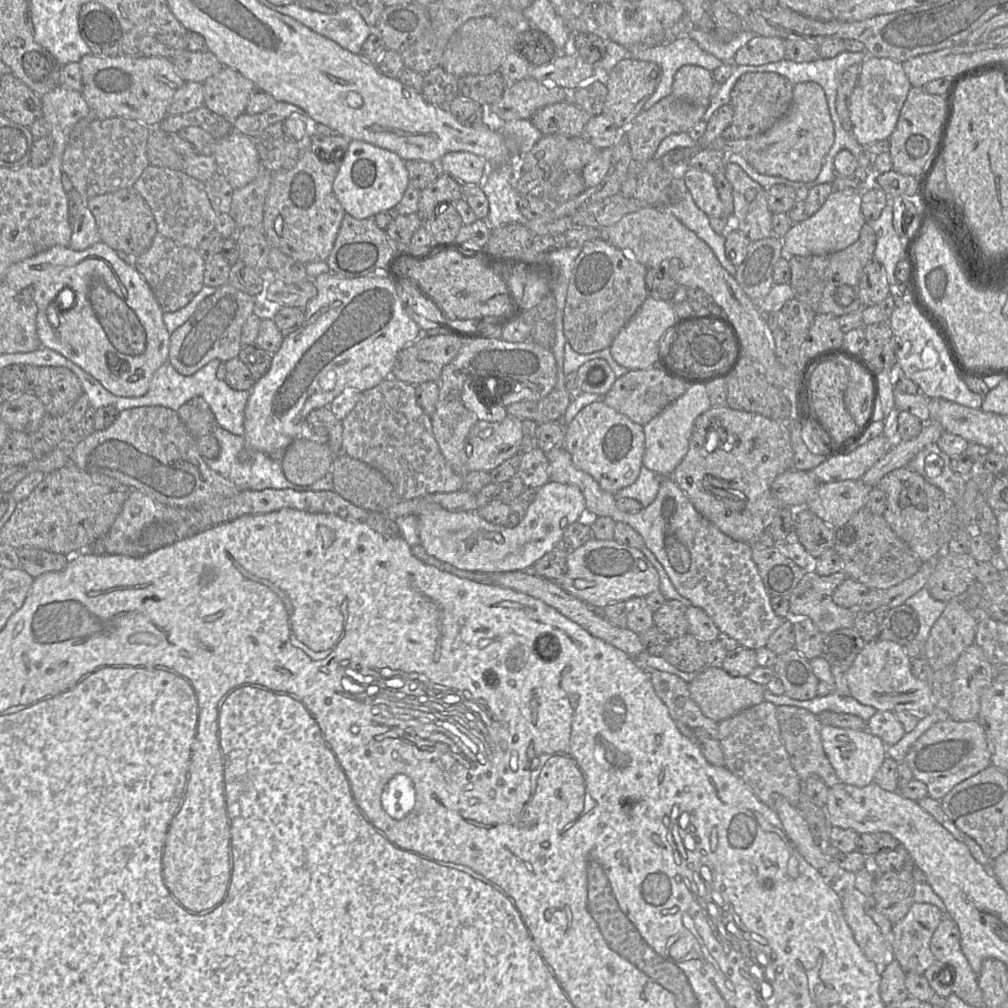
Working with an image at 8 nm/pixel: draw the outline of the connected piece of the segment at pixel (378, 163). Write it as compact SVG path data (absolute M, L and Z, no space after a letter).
M350 140L333 182L337 200L345 212L357 220L374 218L375 215L394 208L408 187L406 162L400 156L359 140Z

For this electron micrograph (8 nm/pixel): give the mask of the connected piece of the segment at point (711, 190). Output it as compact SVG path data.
M688 167L684 174L684 182L699 209L708 216L726 217L713 174Z

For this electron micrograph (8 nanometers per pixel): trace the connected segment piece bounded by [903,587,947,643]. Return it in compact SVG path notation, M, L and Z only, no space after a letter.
M927 587L922 588L905 603L915 610L919 619L919 631L915 639L925 643L930 635L930 630L946 608L946 602L934 599Z

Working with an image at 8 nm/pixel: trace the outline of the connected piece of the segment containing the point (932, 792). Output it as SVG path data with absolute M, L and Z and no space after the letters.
M977 720L939 721L932 725L913 744L904 762L910 767L914 778L924 782L928 788L928 796L942 800L957 784L991 766L991 753L984 728Z

